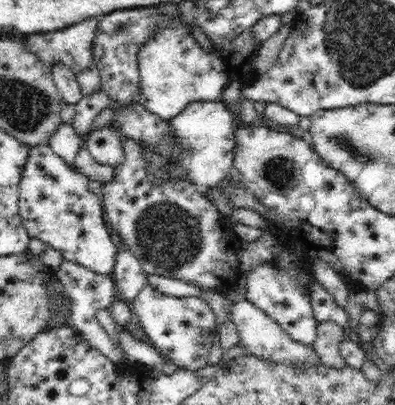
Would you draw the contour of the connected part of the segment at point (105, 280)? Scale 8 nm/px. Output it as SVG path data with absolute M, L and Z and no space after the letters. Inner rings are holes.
M63 261L62 264L56 270L55 277L64 286L62 292L71 299L69 320L71 326L75 327L93 348L100 350L110 362L113 362L116 366L119 365L124 360L124 352L121 347L117 347L109 339L109 334L96 317L98 310L109 309L115 299L115 283L113 283L112 273L108 275L99 274L71 261Z

